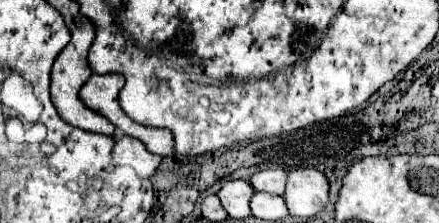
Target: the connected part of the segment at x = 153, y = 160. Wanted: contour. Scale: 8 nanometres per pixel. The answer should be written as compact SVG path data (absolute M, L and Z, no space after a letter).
M124 133L116 135L116 143L112 149L112 165L128 165L138 173L138 177L148 179L154 175L160 161L162 157L150 153L142 141Z

